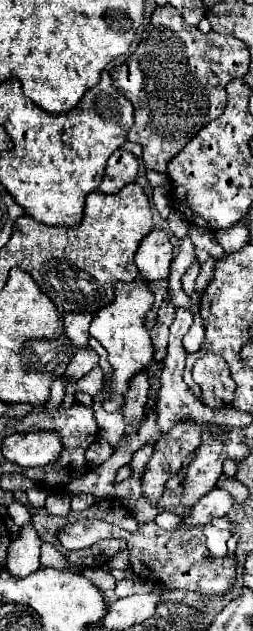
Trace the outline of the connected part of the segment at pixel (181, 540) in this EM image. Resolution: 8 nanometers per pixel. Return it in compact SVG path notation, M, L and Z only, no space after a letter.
M148 523L130 533L126 541L130 551L130 569L146 581L204 595L222 595L232 589L236 581L236 555L212 557L200 531L164 531L156 523Z

